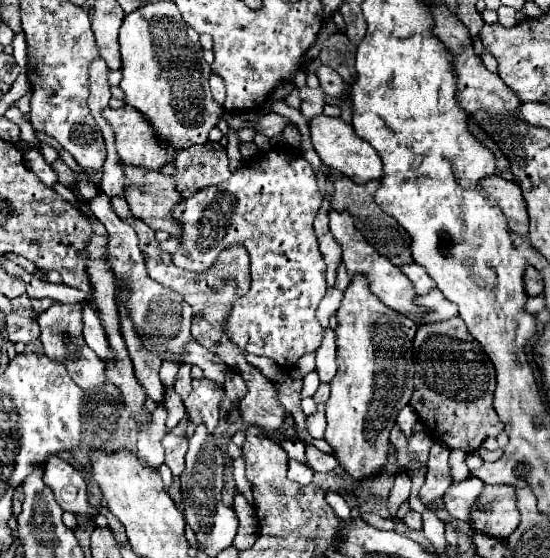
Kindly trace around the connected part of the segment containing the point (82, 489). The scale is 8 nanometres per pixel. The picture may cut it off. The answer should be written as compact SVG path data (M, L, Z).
M59 457L45 461L45 485L51 487L59 507L71 513L93 513L87 501L87 485L77 469Z

